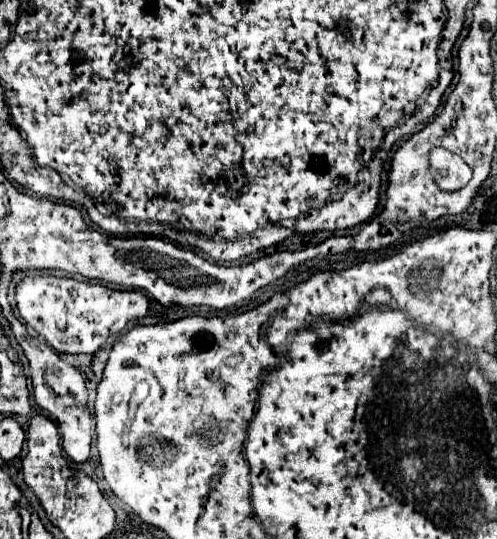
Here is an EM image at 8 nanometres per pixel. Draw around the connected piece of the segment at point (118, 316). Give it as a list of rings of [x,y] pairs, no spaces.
[[[28,275],[16,285],[16,307],[36,333],[58,353],[96,353],[108,335],[118,335],[130,321],[148,313],[148,297],[140,291],[108,289],[98,283],[56,275]]]

